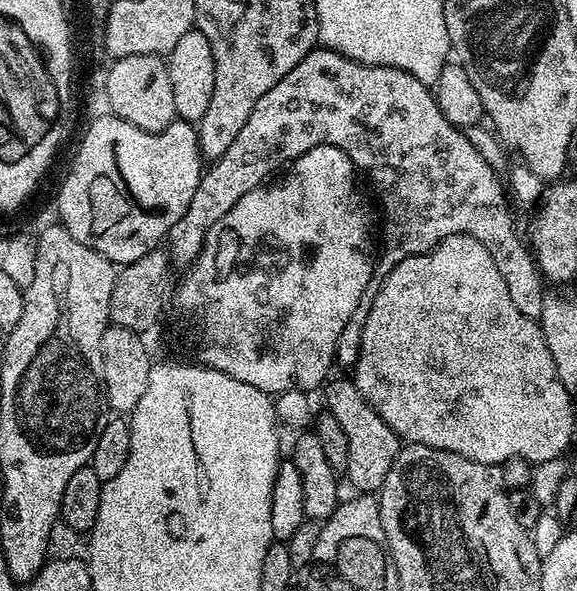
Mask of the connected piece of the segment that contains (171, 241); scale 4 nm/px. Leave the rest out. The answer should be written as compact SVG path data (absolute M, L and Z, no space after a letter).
M323 46L313 48L306 58L302 58L302 62L298 62L298 66L294 66L294 70L290 70L290 74L286 74L286 78L282 78L282 82L258 98L258 106L254 106L250 118L246 118L246 126L242 126L230 150L226 150L222 158L211 161L209 168L212 169L209 172L207 169L201 175L198 190L194 190L194 198L190 198L186 214L174 222L166 237L173 265L191 266L198 258L214 222L218 222L218 218L222 218L222 214L226 214L226 210L230 210L230 206L242 198L242 194L250 194L250 190L261 187L271 177L268 175L275 168L282 167L287 160L288 163L295 162L299 156L306 154L306 150L323 144L338 146L338 150L345 152L363 175L364 172L368 175L369 182L380 195L380 204L384 207L384 232L388 235L384 240L384 253L381 256L379 253L370 274L370 282L362 294L362 302L358 302L354 314L350 314L342 330L342 338L338 338L335 363L339 367L341 364L351 369L358 362L366 314L370 314L372 300L378 290L382 290L382 282L386 282L390 270L394 270L394 266L406 258L429 252L433 246L451 236L478 238L482 246L490 249L498 271L506 281L506 290L510 290L514 306L518 306L526 318L539 321L546 295L546 281L525 238L515 233L514 214L508 210L508 202L504 198L505 185L500 185L498 172L487 164L486 159L468 141L467 135L446 122L442 110L438 110L436 105L433 89L397 68L360 64L346 58L341 52L333 52Z

